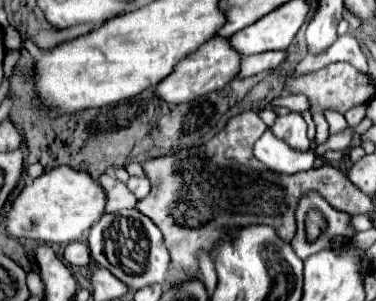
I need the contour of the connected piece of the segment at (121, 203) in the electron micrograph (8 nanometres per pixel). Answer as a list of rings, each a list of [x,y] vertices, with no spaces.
[[[101,175],[97,179],[97,183],[103,187],[105,197],[107,197],[107,205],[105,205],[105,213],[115,213],[119,209],[131,209],[135,207],[137,199],[133,197],[133,193],[127,189],[125,183],[117,181],[113,175]]]

